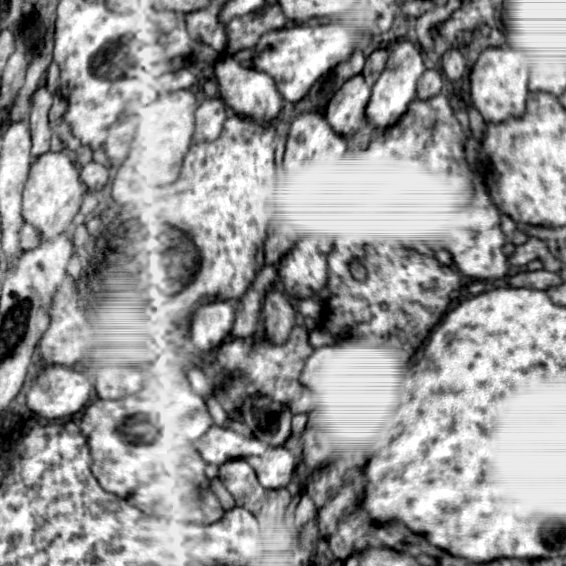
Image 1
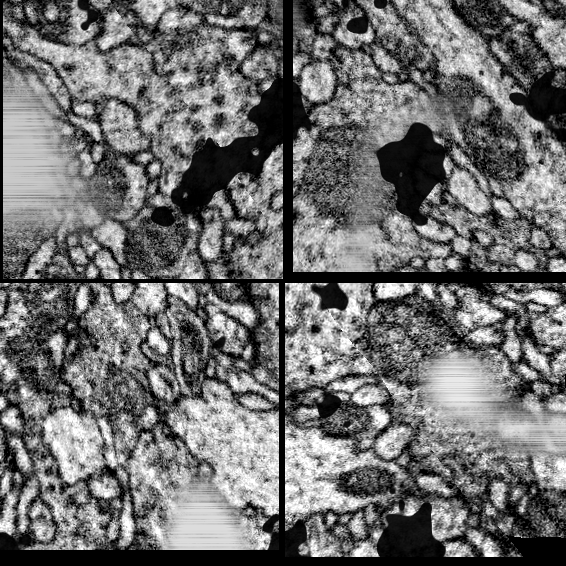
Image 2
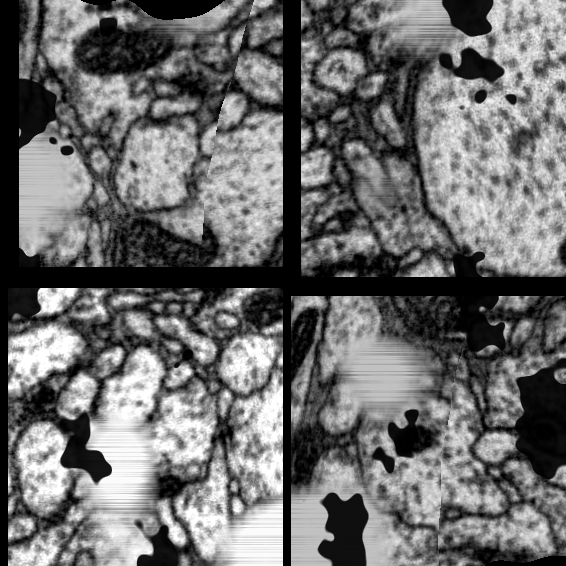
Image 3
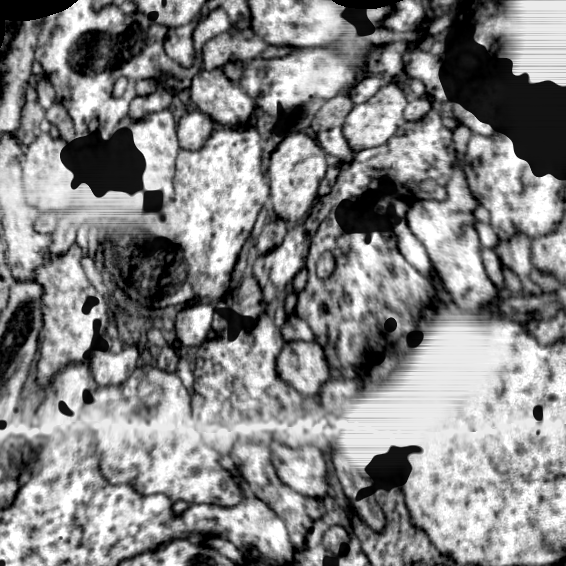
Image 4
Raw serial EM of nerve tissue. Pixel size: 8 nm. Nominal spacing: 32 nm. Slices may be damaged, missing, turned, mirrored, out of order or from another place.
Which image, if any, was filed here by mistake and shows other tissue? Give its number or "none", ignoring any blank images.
2

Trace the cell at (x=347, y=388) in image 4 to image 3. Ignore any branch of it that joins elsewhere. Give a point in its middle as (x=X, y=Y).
(x=373, y=86)

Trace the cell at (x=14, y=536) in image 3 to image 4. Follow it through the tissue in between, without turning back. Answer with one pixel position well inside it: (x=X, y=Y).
(x=273, y=235)

